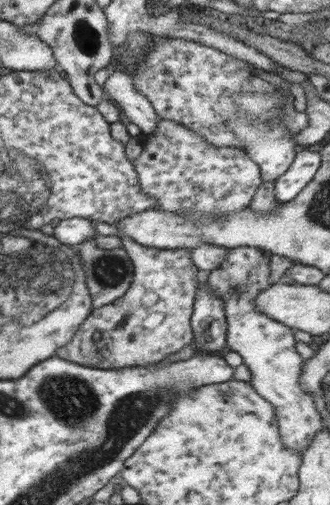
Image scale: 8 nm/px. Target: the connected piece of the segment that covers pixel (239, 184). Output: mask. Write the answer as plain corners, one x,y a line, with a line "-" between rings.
170,119
156,124
151,134
141,134
144,149
133,161
141,191
155,199
160,211
230,215
252,201
263,182
258,165
237,147
216,147
203,135

